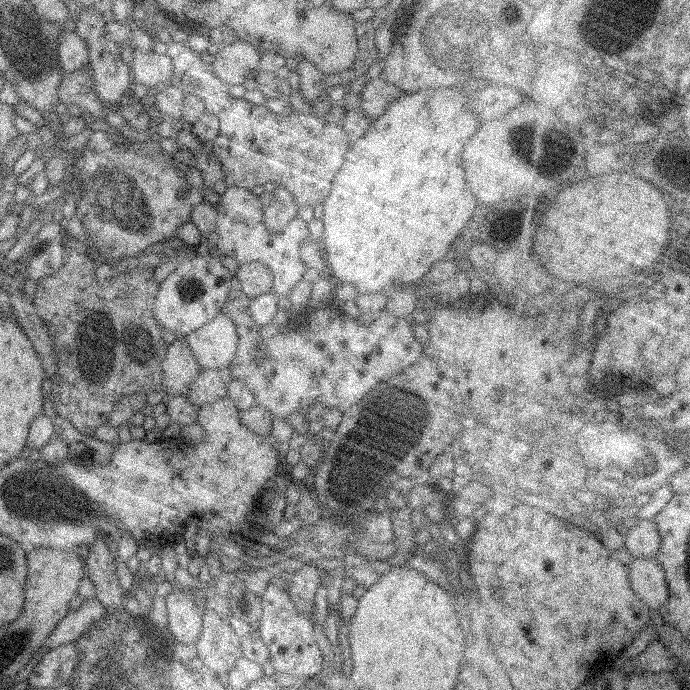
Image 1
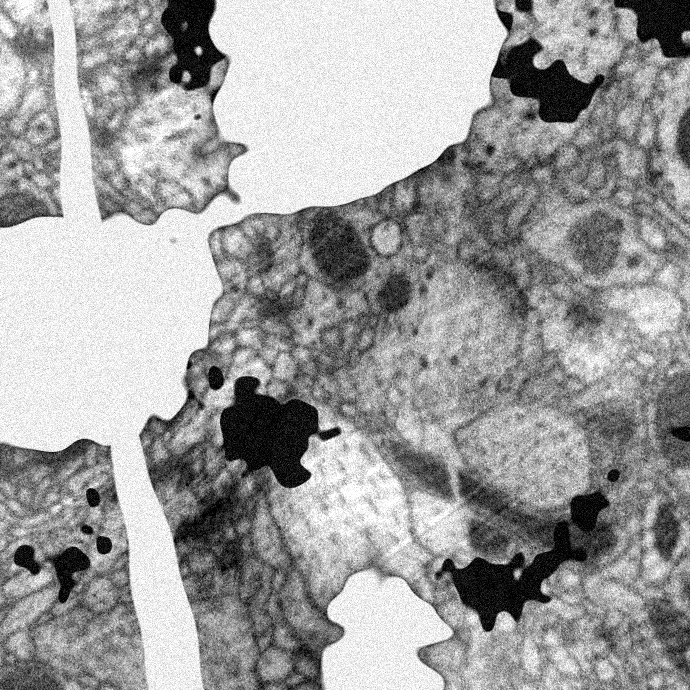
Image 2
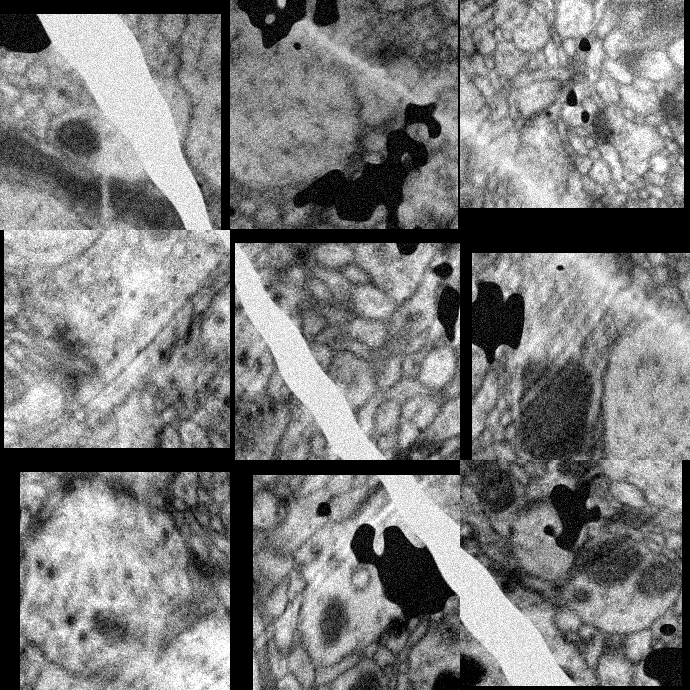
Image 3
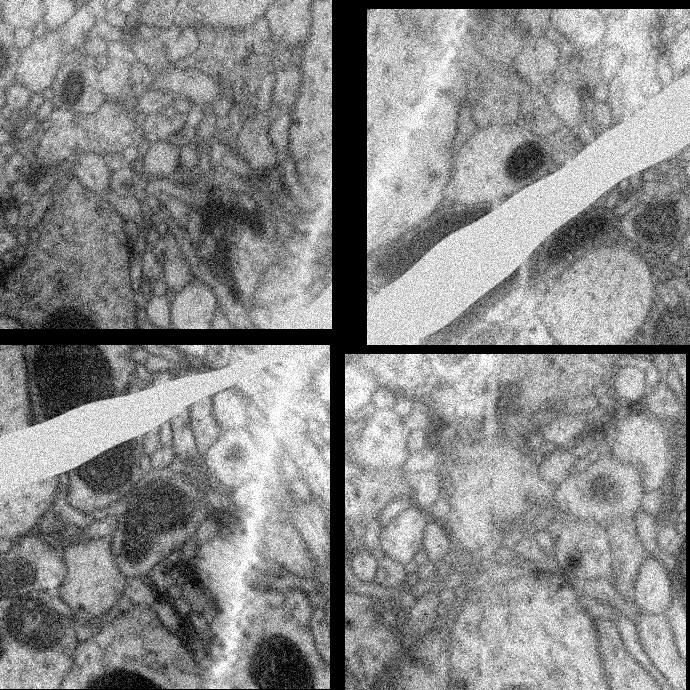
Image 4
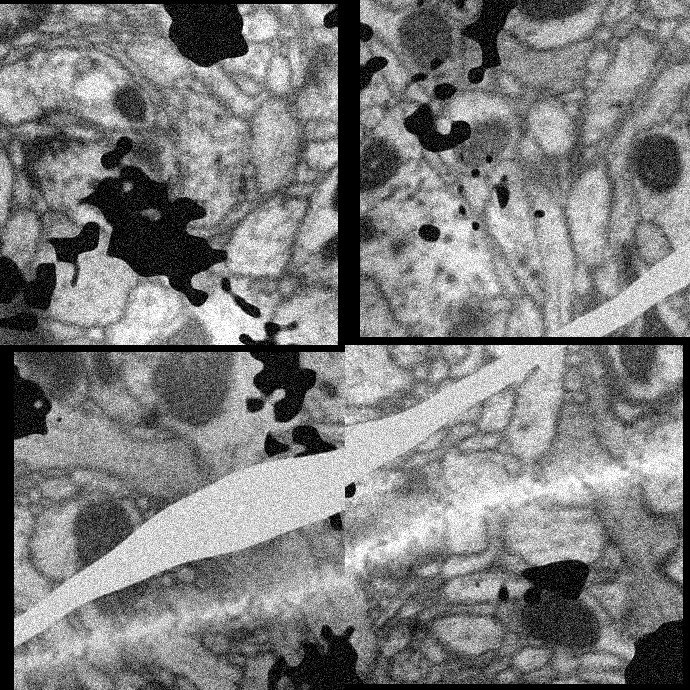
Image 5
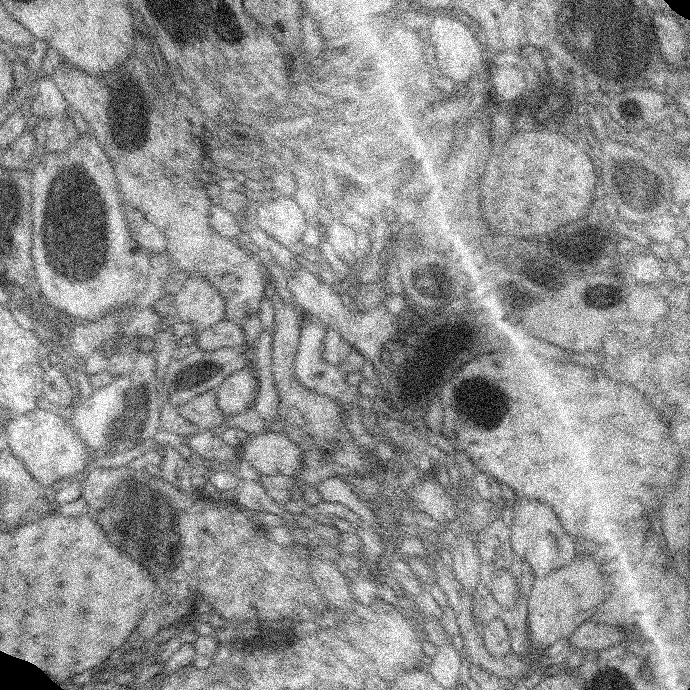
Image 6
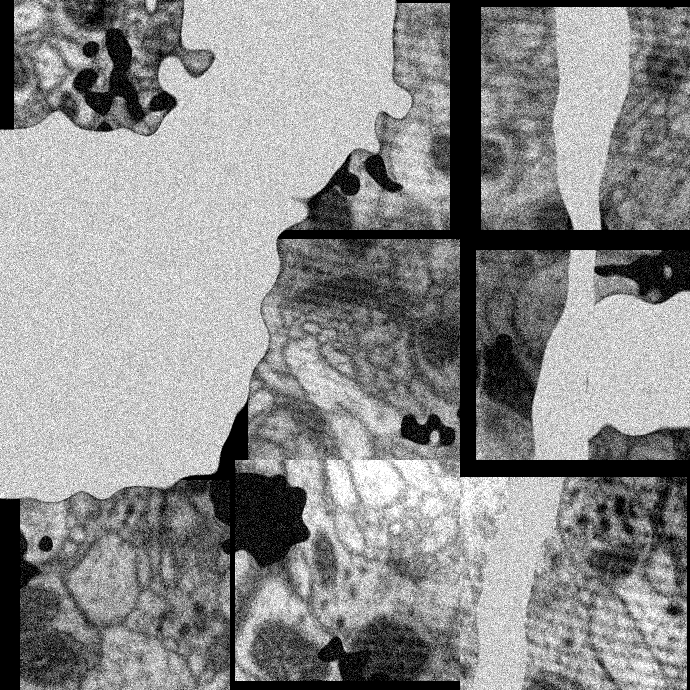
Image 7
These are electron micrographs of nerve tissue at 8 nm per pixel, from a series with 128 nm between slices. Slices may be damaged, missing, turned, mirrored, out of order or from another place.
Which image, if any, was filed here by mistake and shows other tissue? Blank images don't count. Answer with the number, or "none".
5

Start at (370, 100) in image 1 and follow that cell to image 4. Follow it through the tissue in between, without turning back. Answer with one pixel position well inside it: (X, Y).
(252, 143)

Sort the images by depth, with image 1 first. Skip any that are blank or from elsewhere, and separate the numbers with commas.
1, 2, 3, 4, 6, 7

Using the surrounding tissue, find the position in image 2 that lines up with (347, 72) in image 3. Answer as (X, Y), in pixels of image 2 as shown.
(281, 543)

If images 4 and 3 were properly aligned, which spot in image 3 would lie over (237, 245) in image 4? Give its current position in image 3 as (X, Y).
(418, 210)

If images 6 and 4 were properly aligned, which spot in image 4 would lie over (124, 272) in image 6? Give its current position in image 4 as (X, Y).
(277, 617)

